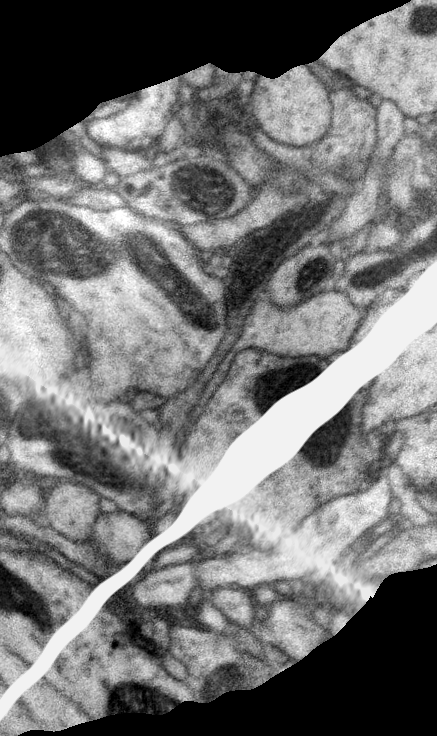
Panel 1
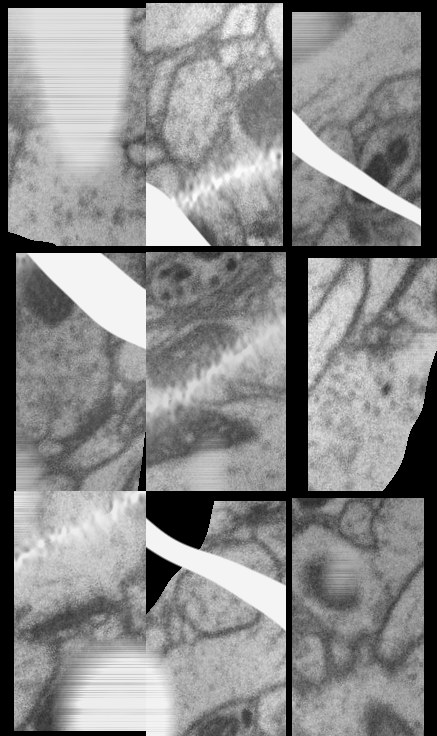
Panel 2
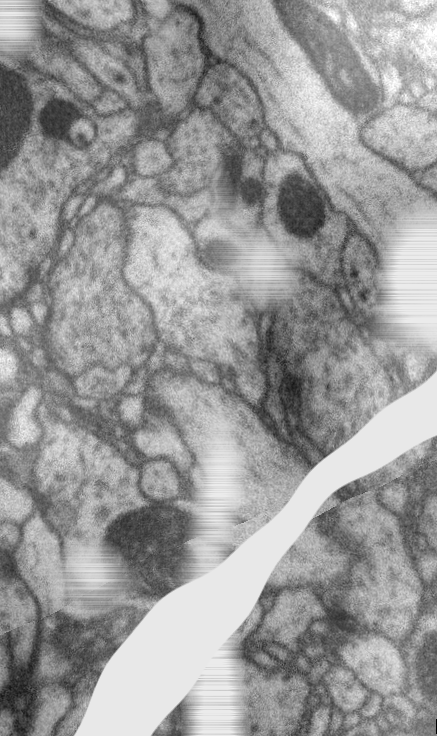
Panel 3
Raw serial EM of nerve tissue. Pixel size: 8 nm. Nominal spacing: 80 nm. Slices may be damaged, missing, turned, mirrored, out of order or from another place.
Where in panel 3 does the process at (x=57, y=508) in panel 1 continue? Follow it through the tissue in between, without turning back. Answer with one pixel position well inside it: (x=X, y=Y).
(x=158, y=478)

